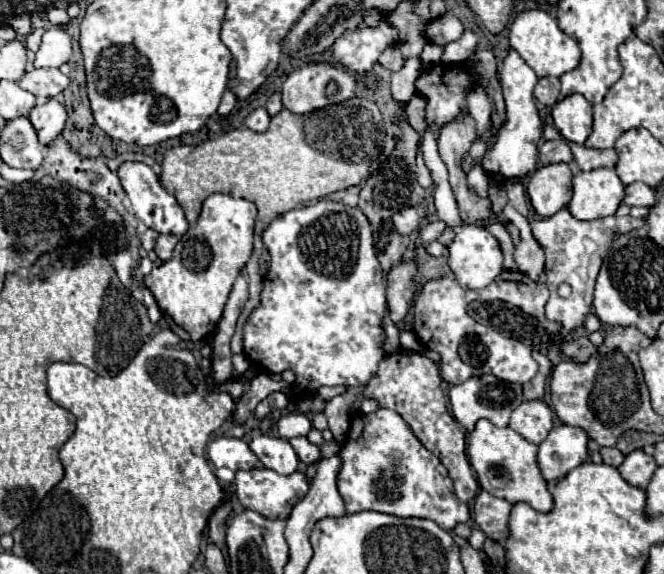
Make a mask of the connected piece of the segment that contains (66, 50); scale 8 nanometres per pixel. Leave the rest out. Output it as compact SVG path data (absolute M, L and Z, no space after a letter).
M53 27L43 33L41 47L35 55L35 67L61 67L73 57L71 35L63 27Z

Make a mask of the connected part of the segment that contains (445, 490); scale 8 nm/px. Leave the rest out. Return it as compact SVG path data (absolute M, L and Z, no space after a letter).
M377 409L371 415L355 415L351 421L351 429L347 435L347 441L341 449L341 471L337 475L337 487L345 501L347 513L359 513L359 511L379 511L395 517L419 517L419 519L431 519L441 529L451 531L457 523L469 521L469 507L467 503L461 503L455 495L453 481L447 473L447 469L441 465L441 461L429 453L419 439L409 431L407 423L389 409Z

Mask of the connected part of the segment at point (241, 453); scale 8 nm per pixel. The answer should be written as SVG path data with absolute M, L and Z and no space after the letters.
M217 437L209 443L207 457L215 467L229 467L231 471L261 467L261 461L251 451L251 447L237 437Z

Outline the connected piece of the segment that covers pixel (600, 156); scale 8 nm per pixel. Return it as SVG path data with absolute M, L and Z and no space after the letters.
M569 143L569 147L573 149L573 161L581 171L591 171L599 167L613 169L617 165L615 149L585 149L575 143Z

